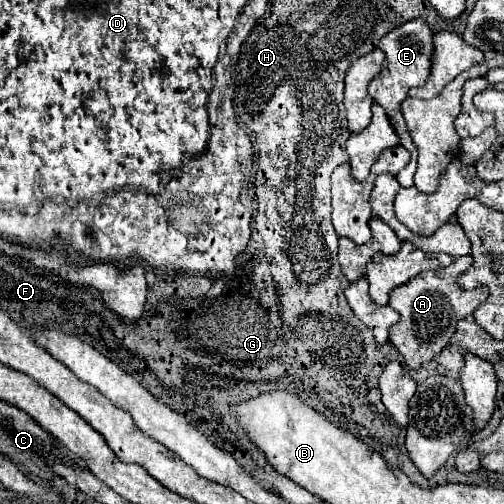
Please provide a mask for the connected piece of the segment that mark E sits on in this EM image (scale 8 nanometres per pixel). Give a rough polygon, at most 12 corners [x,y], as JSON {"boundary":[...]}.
{"boundary":[[412,19],[382,37],[382,73],[368,85],[412,155],[396,175],[414,185],[416,145],[400,103],[422,87],[434,55],[426,21]]}

